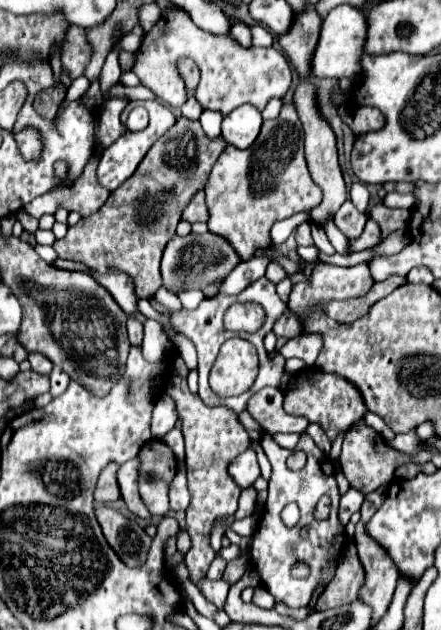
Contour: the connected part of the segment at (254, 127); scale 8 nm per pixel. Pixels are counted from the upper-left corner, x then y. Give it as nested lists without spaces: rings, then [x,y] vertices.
[[[241,104],[223,118],[223,138],[237,148],[249,148],[261,128],[261,112],[251,104]]]

